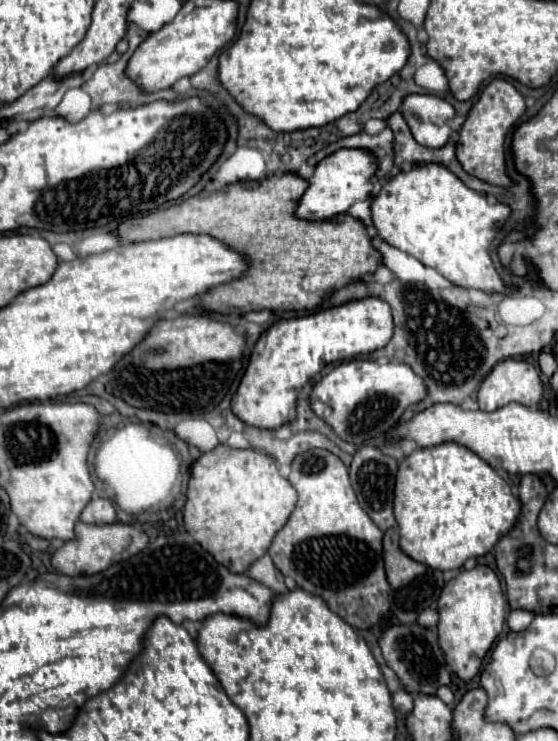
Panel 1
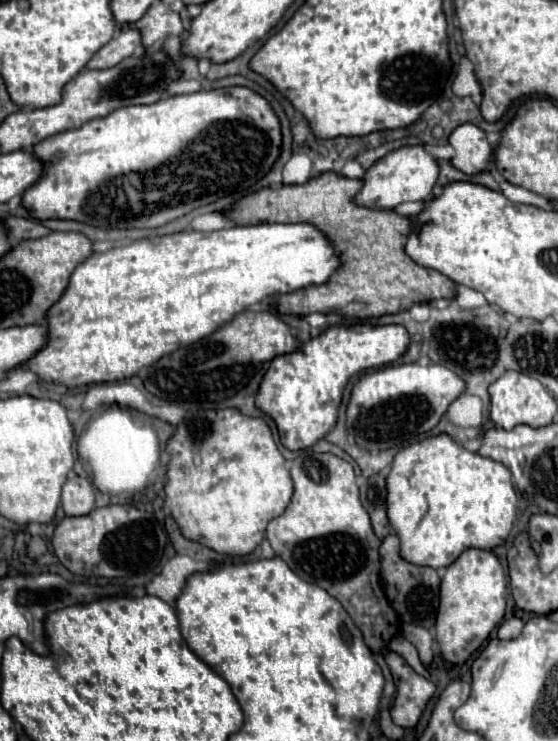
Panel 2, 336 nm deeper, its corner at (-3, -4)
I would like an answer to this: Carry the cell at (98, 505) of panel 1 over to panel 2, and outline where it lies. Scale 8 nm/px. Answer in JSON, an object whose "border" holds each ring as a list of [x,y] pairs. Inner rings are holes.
{"border":[[[71,474],[63,486],[61,506],[67,516],[87,516],[95,508],[95,490],[89,480]]]}

